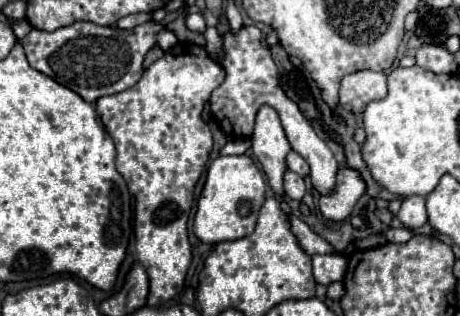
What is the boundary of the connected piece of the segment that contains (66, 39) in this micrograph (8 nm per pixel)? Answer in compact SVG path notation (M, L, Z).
M78 21L70 27L62 27L58 31L46 33L40 29L32 29L24 39L24 51L28 63L58 81L60 85L78 93L84 101L94 103L104 95L120 93L142 77L142 63L144 55L154 47L154 41L168 51L178 39L172 31L164 29L158 23L144 23L134 29L118 29L118 27L100 27L88 21Z

